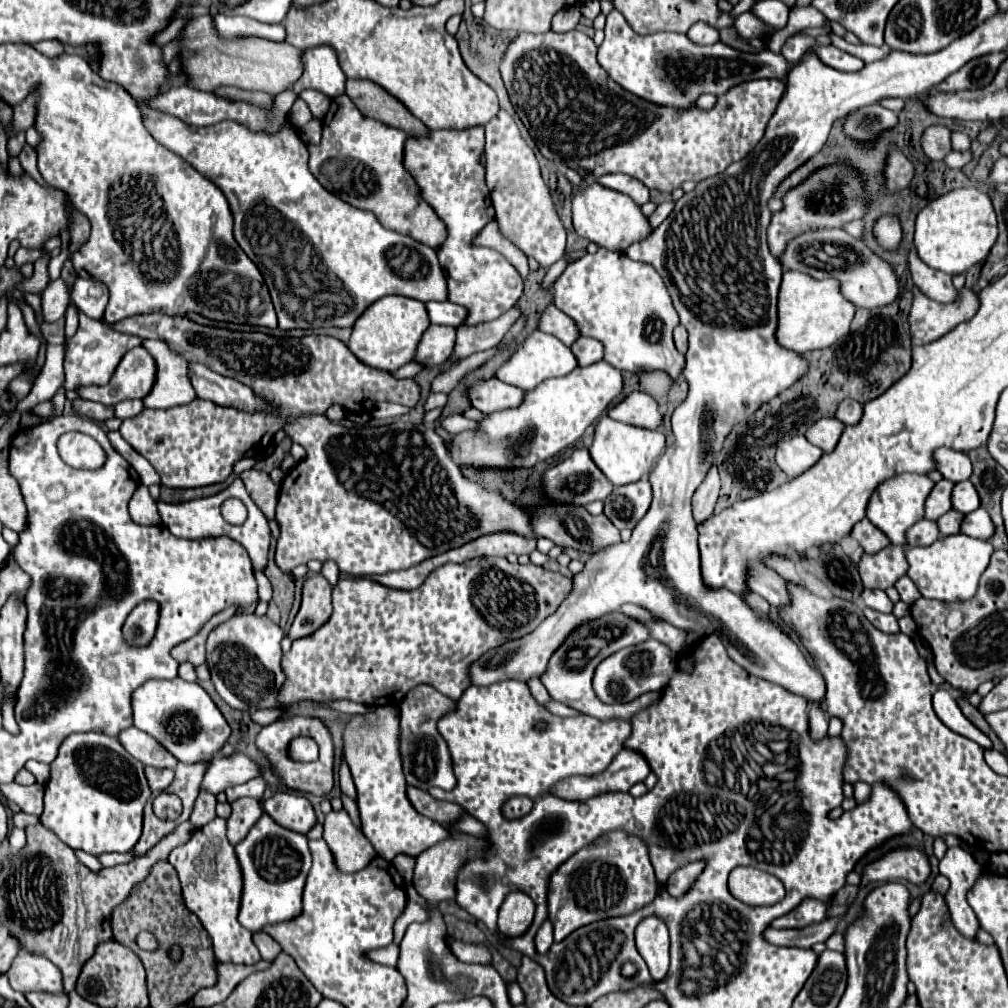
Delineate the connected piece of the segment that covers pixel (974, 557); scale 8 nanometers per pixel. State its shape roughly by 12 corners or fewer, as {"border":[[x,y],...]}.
{"border":[[962,533],[906,549],[920,595],[976,595],[994,547]]}

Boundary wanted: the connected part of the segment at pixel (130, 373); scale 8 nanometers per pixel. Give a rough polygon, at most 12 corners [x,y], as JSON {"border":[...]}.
{"border":[[144,347],[130,349],[106,385],[80,387],[84,399],[116,405],[142,399],[156,381]]}

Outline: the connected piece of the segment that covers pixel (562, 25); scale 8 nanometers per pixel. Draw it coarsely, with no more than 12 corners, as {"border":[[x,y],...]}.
{"border":[[566,7],[552,19],[552,31],[564,33],[580,21],[578,7]]}

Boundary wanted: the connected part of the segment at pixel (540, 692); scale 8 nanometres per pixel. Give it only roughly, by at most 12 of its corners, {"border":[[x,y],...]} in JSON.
{"border":[[532,679],[530,693],[534,699],[544,705],[550,701],[546,687],[540,679]]}

